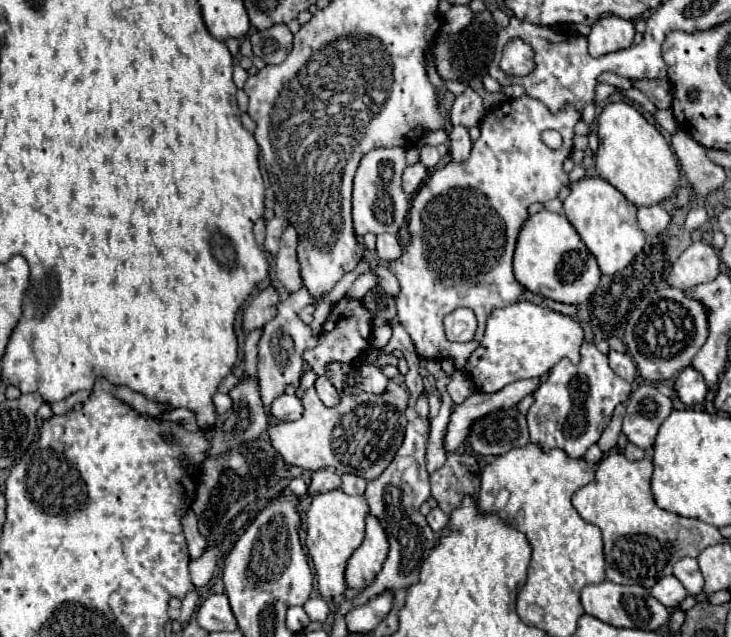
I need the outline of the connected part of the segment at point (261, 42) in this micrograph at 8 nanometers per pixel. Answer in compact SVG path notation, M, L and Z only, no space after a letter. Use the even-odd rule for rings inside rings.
M273 24L267 30L253 30L251 44L265 64L281 64L293 46L293 34L287 24Z

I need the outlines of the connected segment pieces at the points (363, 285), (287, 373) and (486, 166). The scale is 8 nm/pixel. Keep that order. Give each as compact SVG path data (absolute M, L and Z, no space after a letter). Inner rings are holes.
M365 272L351 284L351 288L347 290L345 296L353 298L353 300L361 300L373 286L375 286L375 276L371 276L371 272Z
M303 288L295 294L289 294L285 300L279 302L277 306L277 316L265 324L263 328L263 336L259 342L259 394L263 400L263 408L269 414L271 410L271 402L281 396L285 392L285 388L289 384L299 382L301 374L303 374L303 352L309 348L317 346L319 335L311 332L311 326L301 322L299 312L307 306L312 304L315 298Z
M521 96L517 100L507 100L499 108L485 114L481 122L481 136L473 142L471 156L465 162L449 162L443 168L435 170L431 178L419 188L413 198L413 206L409 210L409 234L411 240L403 250L403 256L389 264L391 272L399 280L399 294L395 298L397 304L397 320L407 330L415 344L415 352L419 358L453 358L457 368L463 368L469 354L479 346L485 330L485 320L493 308L505 308L515 304L523 294L523 286L515 280L511 268L511 252L517 244L517 232L521 224L527 220L527 208L535 202L547 202L557 198L559 190L569 184L569 178L563 170L563 162L569 158L573 150L573 128L579 122L581 114L575 108L563 108L559 114L547 112L545 104L531 96ZM543 130L559 130L563 134L563 146L559 150L551 150L543 144ZM455 308L471 308L477 316L479 328L471 342L455 344L445 338L443 318Z

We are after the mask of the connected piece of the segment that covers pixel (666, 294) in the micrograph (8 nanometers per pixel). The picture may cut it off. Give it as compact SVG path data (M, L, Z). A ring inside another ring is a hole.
M663 288L647 294L625 326L627 352L637 362L639 374L651 382L663 382L687 368L709 336L707 316L705 304L685 296L681 288ZM665 322L675 326L675 332L665 330Z

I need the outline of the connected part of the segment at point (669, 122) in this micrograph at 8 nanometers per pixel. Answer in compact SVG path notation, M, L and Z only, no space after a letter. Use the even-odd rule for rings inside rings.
M659 110L659 112L655 114L655 120L657 120L657 122L661 124L661 128L667 130L669 134L675 134L675 132L679 130L679 124L677 124L677 120L675 120L675 116L673 116L671 110Z

